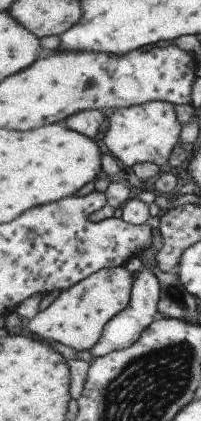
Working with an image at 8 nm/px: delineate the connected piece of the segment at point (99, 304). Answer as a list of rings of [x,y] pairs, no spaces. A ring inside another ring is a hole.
[[[117,267],[97,271],[69,290],[64,290],[43,311],[39,311],[27,327],[35,336],[49,342],[60,342],[76,351],[91,350],[102,340],[106,325],[130,305],[135,276],[127,268]]]

